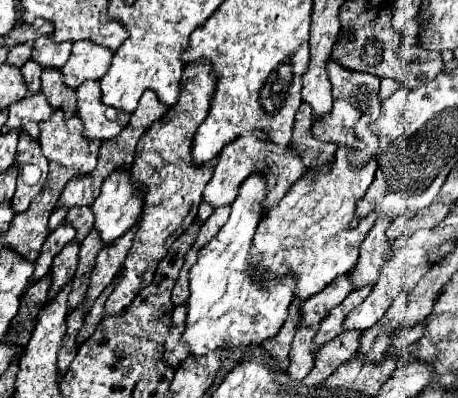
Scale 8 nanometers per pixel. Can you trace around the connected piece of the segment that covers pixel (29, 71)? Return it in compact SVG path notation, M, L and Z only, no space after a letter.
M27 61L23 67L23 79L27 81L27 85L29 85L29 91L31 93L35 93L35 91L39 91L41 89L41 71L43 71L43 67L37 63L37 61Z

